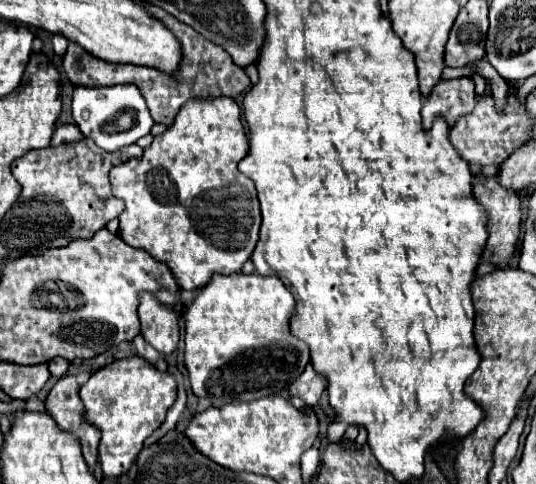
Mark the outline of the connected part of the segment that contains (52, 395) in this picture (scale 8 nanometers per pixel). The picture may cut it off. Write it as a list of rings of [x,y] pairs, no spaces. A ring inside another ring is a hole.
[[[63,376],[51,388],[45,398],[45,412],[57,422],[61,432],[73,434],[83,450],[85,462],[93,468],[97,464],[97,428],[85,424],[81,420],[81,400],[79,400],[79,384],[75,376]]]

